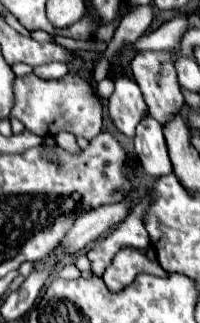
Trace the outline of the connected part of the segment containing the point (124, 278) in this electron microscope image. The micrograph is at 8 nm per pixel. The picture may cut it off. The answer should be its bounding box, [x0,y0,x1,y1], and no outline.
[104,248,168,292]

